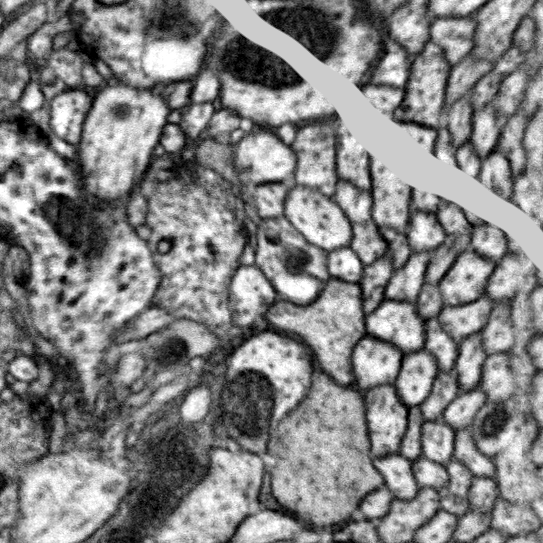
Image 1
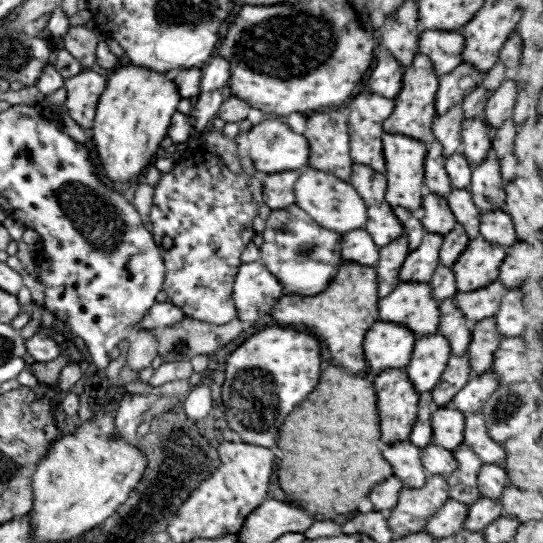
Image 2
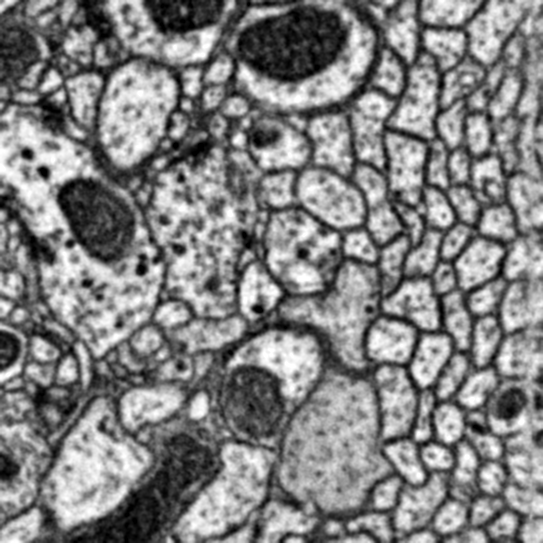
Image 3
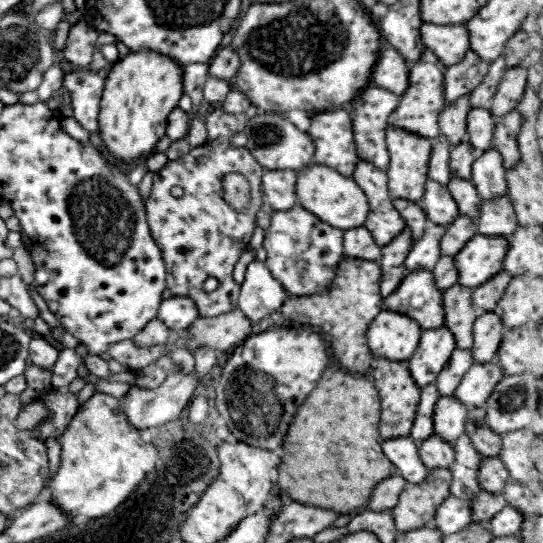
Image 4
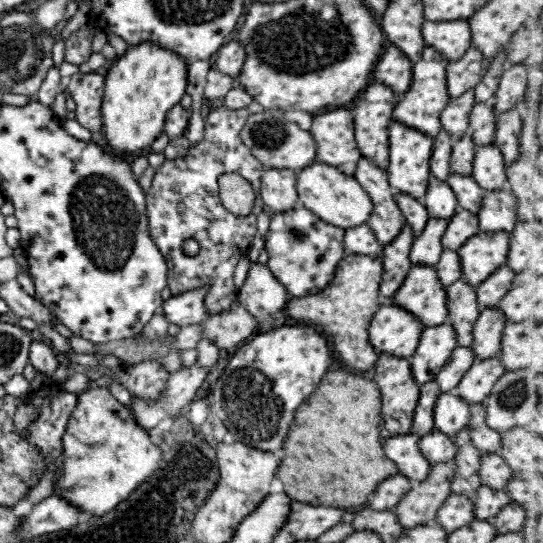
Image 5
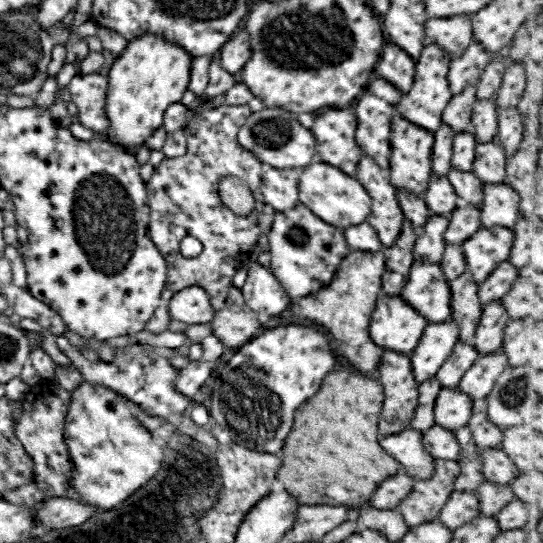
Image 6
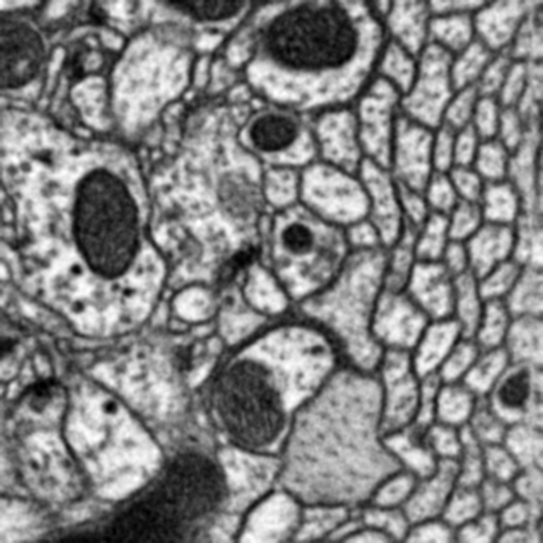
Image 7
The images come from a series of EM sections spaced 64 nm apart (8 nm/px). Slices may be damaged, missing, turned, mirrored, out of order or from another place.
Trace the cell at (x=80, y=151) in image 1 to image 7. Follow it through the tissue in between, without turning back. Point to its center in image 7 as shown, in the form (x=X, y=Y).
(x=156, y=64)

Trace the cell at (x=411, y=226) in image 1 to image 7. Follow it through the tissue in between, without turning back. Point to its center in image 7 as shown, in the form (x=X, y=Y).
(x=440, y=193)

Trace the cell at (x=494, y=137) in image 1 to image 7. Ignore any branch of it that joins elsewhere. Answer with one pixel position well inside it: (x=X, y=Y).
(x=486, y=114)

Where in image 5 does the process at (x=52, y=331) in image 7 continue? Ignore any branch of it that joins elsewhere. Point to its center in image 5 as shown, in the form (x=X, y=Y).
(x=24, y=306)

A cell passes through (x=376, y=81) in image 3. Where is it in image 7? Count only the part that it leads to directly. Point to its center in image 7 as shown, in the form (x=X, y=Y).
(x=394, y=63)

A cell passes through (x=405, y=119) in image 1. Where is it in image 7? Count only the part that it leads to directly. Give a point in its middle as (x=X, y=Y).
(x=433, y=91)

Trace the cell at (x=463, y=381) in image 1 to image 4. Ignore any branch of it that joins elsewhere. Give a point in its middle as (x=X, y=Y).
(x=487, y=330)

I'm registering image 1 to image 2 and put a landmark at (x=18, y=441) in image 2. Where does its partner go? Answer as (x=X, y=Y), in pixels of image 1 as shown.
(x=6, y=456)

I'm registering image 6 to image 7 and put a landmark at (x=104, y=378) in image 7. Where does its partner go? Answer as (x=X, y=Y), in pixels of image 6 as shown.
(x=104, y=378)

